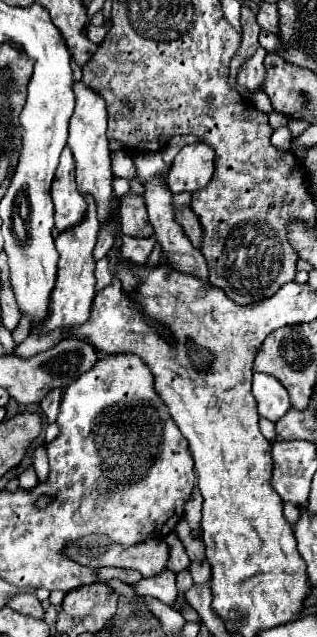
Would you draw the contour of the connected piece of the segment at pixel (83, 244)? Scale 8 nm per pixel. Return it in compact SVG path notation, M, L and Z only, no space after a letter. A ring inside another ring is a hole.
M85 195L85 203L87 203L85 217L77 225L59 233L59 237L55 239L55 247L59 251L57 285L51 293L51 317L47 317L47 325L43 325L43 329L37 329L39 333L49 333L57 327L63 329L77 327L83 321L87 321L87 315L91 311L91 301L95 297L95 263L97 263L93 257L93 249L97 241L99 221L97 221L95 199L91 195Z

